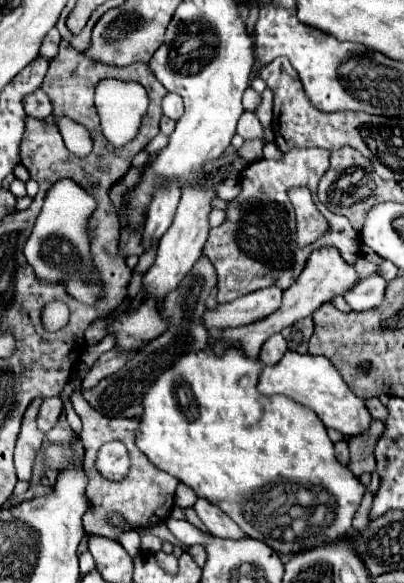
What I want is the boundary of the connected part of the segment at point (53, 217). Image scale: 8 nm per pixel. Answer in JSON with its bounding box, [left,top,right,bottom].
[24,179,100,305]

